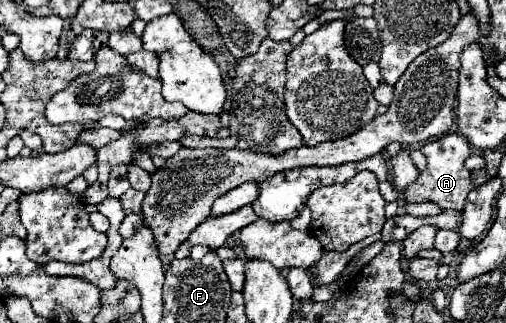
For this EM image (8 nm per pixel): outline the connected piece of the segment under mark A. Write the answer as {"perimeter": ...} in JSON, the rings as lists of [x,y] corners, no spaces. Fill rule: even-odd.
{"perimeter":[[[458,133],[442,135],[436,141],[428,141],[420,147],[420,153],[424,153],[428,165],[424,171],[420,171],[420,179],[416,187],[408,187],[404,193],[404,199],[408,203],[420,203],[420,201],[434,201],[442,209],[464,209],[466,195],[476,189],[478,185],[472,179],[472,173],[464,167],[464,161],[470,157],[472,149],[468,147],[468,141]]]}

